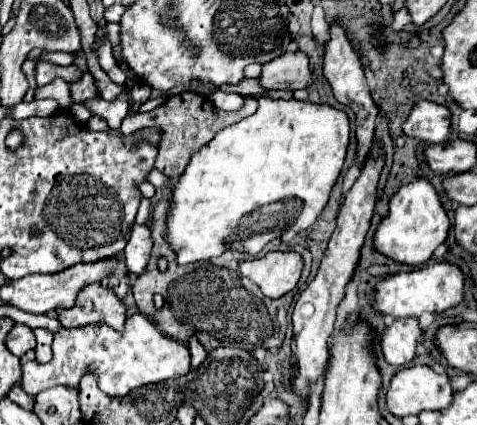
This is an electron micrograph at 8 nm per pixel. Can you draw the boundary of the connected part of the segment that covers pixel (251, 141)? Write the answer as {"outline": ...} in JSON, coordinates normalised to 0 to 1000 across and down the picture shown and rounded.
{"outline":[[[545,228],[541,233],[541,261],[524,275],[512,275],[507,285],[465,304],[453,313],[453,322],[440,332],[440,341],[428,341],[419,355],[407,360],[407,369],[398,374],[398,388],[390,393],[390,402],[377,412],[373,431],[365,435],[365,468],[361,468],[361,492],[352,501],[352,572],[361,576],[361,586],[373,600],[373,619],[390,624],[390,619],[407,619],[407,614],[428,614],[428,609],[444,609],[465,600],[474,586],[512,586],[524,600],[537,600],[541,591],[549,591],[549,581],[570,567],[583,562],[595,544],[642,544],[646,534],[654,534],[662,525],[662,515],[675,506],[679,487],[688,482],[688,464],[696,454],[696,440],[709,426],[709,412],[717,402],[721,374],[725,374],[725,355],[730,355],[730,318],[734,318],[734,280],[721,261],[700,256],[692,247],[662,247],[650,238],[625,238],[625,233],[566,233],[566,228]]]}

